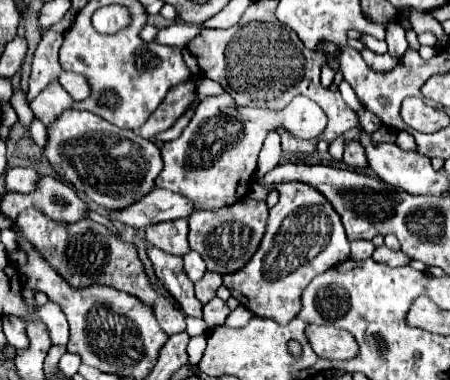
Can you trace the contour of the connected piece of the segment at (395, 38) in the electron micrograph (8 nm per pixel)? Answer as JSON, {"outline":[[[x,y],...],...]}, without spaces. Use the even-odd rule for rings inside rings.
{"outline":[[[394,21],[387,28],[387,38],[385,38],[387,46],[389,46],[389,54],[395,58],[401,58],[403,52],[407,50],[407,40],[405,40],[405,28],[399,21]]]}

